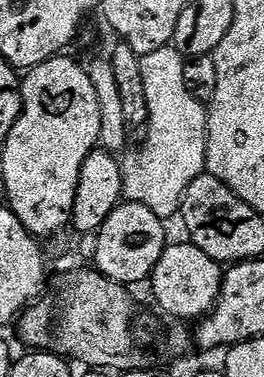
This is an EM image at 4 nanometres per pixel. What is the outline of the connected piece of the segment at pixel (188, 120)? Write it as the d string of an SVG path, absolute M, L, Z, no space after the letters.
M175 47L150 51L150 55L140 59L146 87L146 107L150 107L150 115L148 128L142 137L144 146L140 149L140 181L125 180L124 197L142 207L150 207L150 211L162 219L181 212L190 183L205 176L208 167L208 111L205 102L196 97L186 83L185 64L186 58Z

